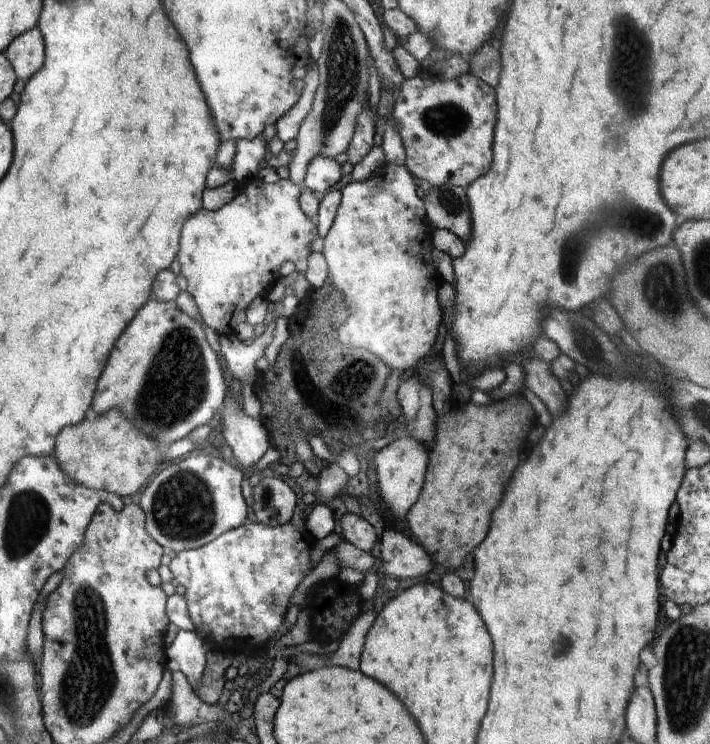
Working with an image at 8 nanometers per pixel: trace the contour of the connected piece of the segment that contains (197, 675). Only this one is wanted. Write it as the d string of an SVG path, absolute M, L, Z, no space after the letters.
M179 630L169 641L165 653L170 672L180 670L190 683L191 690L197 691L204 676L206 653L203 640L195 631Z

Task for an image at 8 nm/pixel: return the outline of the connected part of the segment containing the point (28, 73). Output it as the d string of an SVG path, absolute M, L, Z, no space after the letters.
M36 26L12 40L4 53L17 78L27 81L42 68L45 52L42 33Z

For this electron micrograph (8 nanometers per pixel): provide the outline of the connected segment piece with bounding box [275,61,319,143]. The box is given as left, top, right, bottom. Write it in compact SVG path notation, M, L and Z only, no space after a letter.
M312 61L309 62L308 72L305 74L305 84L297 103L275 122L276 137L280 138L282 142L285 143L296 138L302 121L312 108L315 90L318 85L317 63Z

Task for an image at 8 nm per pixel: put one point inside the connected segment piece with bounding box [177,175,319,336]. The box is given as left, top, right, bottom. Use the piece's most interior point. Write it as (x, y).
(229, 256)

